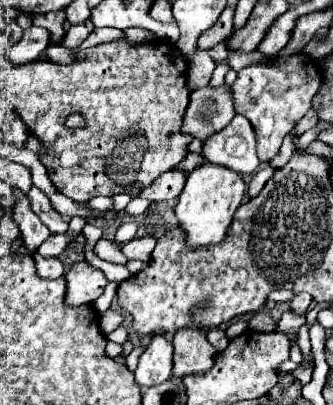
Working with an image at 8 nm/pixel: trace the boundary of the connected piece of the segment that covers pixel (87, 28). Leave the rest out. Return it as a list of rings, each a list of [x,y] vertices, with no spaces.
[[[90,19],[84,23],[72,25],[65,35],[63,46],[68,49],[78,47],[83,41],[85,41],[85,39],[87,39],[93,29],[94,25]]]

